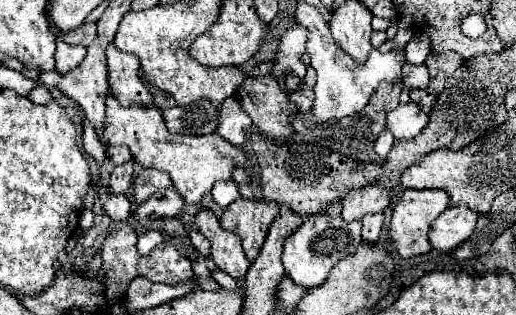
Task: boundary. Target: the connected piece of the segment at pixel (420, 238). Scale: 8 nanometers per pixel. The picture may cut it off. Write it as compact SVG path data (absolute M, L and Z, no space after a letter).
M406 190L396 208L392 210L392 220L388 224L388 234L402 258L420 256L432 250L428 242L428 230L432 222L450 206L450 196L444 190Z

